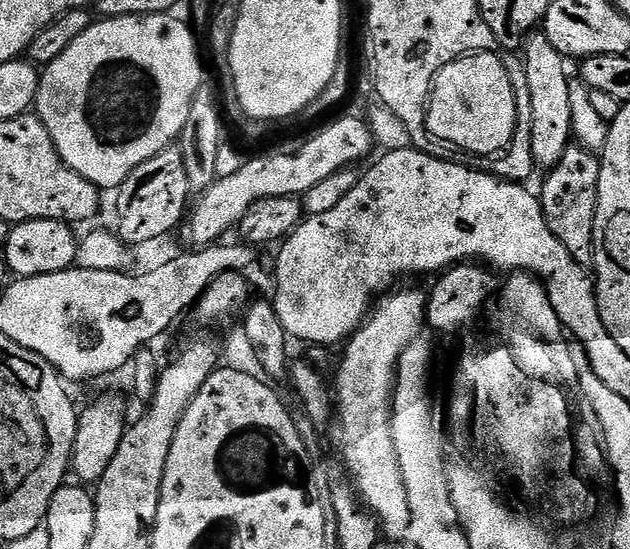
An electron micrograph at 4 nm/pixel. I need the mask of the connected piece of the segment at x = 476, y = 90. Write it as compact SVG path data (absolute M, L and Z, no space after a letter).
M475 52L446 65L434 79L427 107L430 108L430 127L436 135L474 151L492 151L504 145L512 131L512 119L518 116L515 91L512 89L501 56L495 52Z

